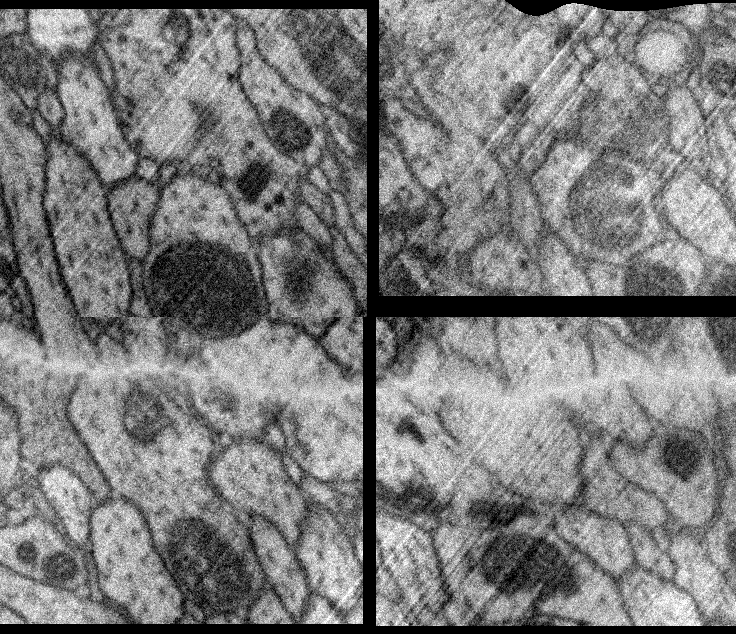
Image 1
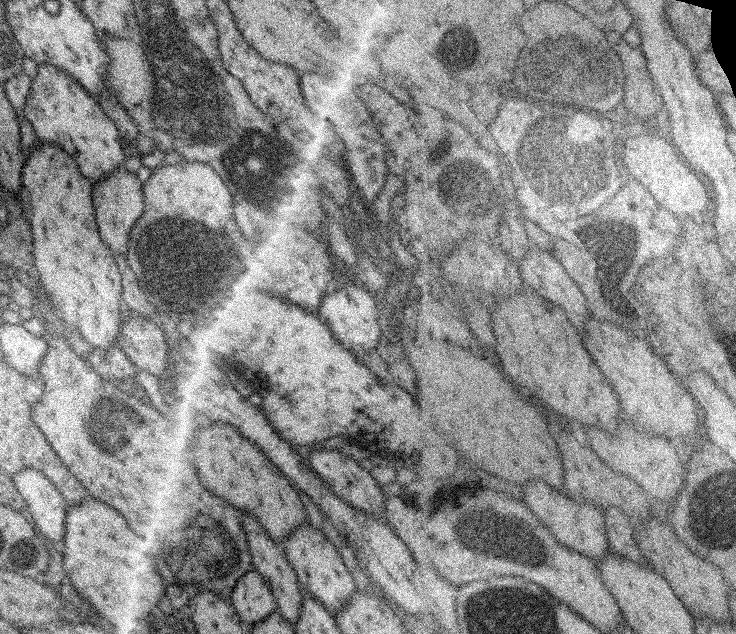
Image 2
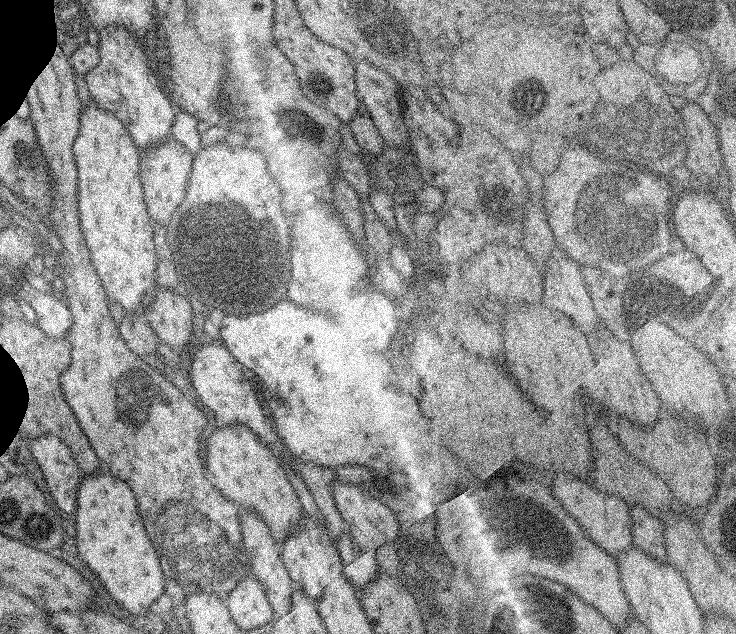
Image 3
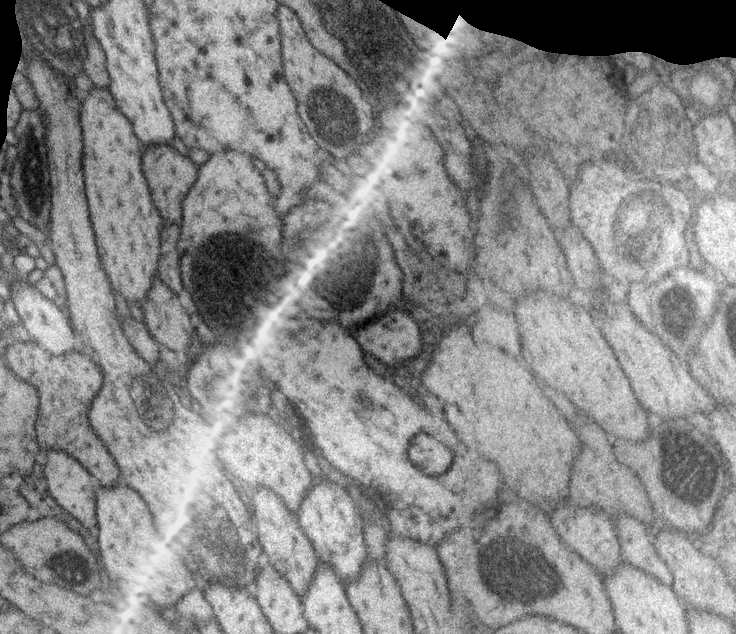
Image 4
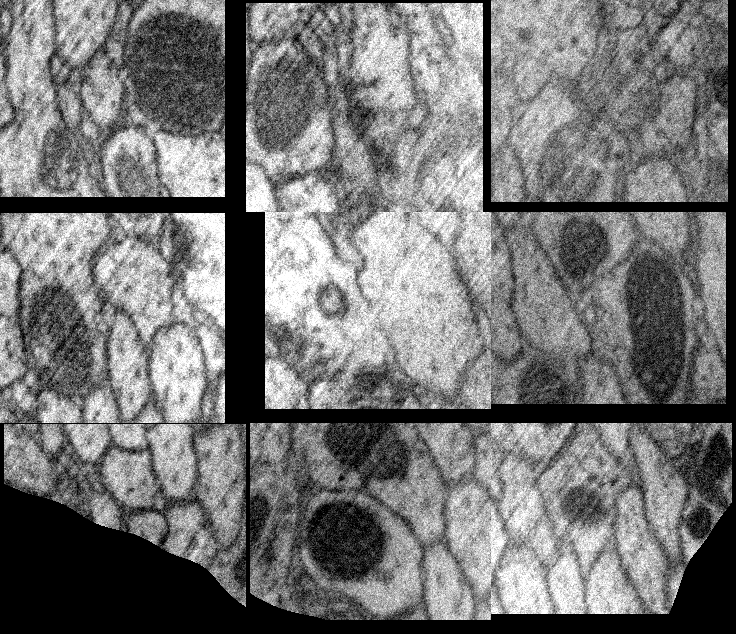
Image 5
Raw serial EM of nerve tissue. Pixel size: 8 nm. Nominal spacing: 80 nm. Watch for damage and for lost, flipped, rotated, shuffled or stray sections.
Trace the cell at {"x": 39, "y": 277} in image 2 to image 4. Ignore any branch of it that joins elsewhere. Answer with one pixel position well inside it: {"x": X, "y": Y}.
{"x": 126, "y": 225}

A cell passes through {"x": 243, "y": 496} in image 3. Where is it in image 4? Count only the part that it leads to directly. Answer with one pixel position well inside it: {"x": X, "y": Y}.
{"x": 261, "y": 454}

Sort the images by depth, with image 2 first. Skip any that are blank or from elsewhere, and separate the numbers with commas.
2, 3, 1, 5, 4

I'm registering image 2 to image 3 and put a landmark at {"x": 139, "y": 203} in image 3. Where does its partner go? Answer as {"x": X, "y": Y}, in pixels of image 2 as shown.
{"x": 92, "y": 222}

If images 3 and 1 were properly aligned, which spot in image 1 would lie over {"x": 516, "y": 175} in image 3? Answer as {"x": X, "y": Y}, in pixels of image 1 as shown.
{"x": 508, "y": 178}

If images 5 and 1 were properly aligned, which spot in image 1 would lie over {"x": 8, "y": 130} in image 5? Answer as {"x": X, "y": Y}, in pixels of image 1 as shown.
{"x": 83, "y": 389}

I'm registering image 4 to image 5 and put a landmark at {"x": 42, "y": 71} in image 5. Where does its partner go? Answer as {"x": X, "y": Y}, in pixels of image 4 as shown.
{"x": 112, "y": 329}

